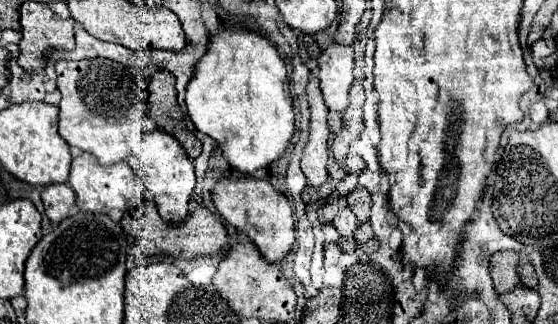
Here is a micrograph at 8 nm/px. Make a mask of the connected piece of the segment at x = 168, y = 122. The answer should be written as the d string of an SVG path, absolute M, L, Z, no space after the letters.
M158 70L150 76L150 118L158 124L158 128L172 134L186 150L188 158L194 160L202 152L202 142L188 130L184 122L184 114L180 112L180 106L176 102L176 88L174 88L174 76L166 70Z

